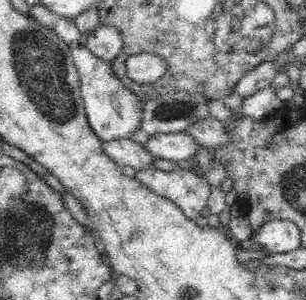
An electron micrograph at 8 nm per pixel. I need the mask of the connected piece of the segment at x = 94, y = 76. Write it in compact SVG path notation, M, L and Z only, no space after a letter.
M84 45L73 49L72 57L81 77L85 111L94 133L109 142L131 140L137 131L142 131L146 102L115 76L112 65L96 57Z

